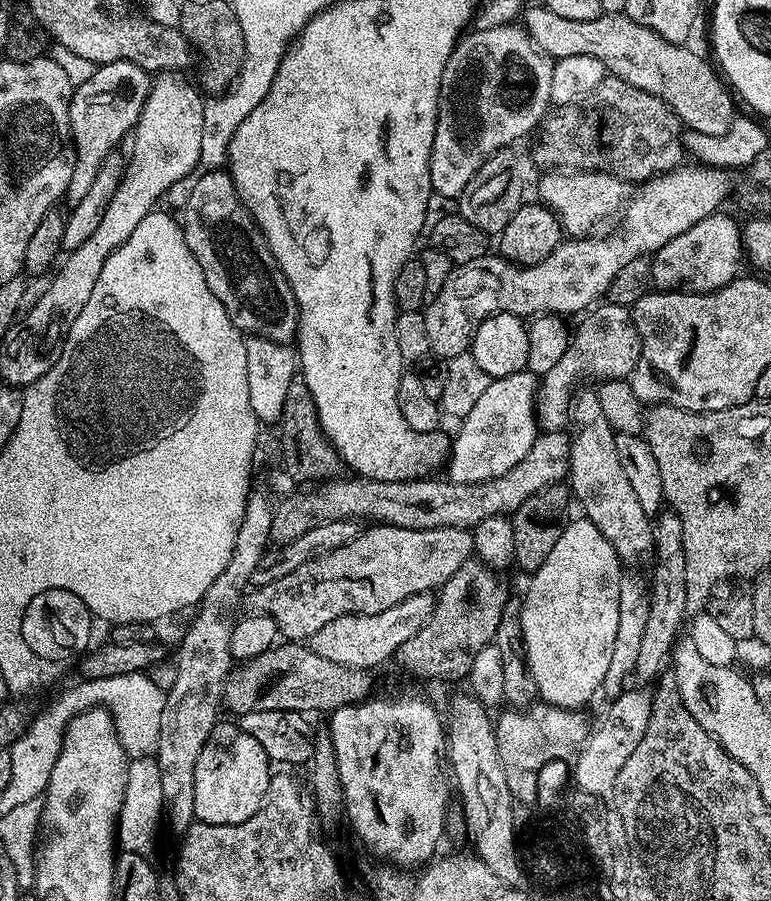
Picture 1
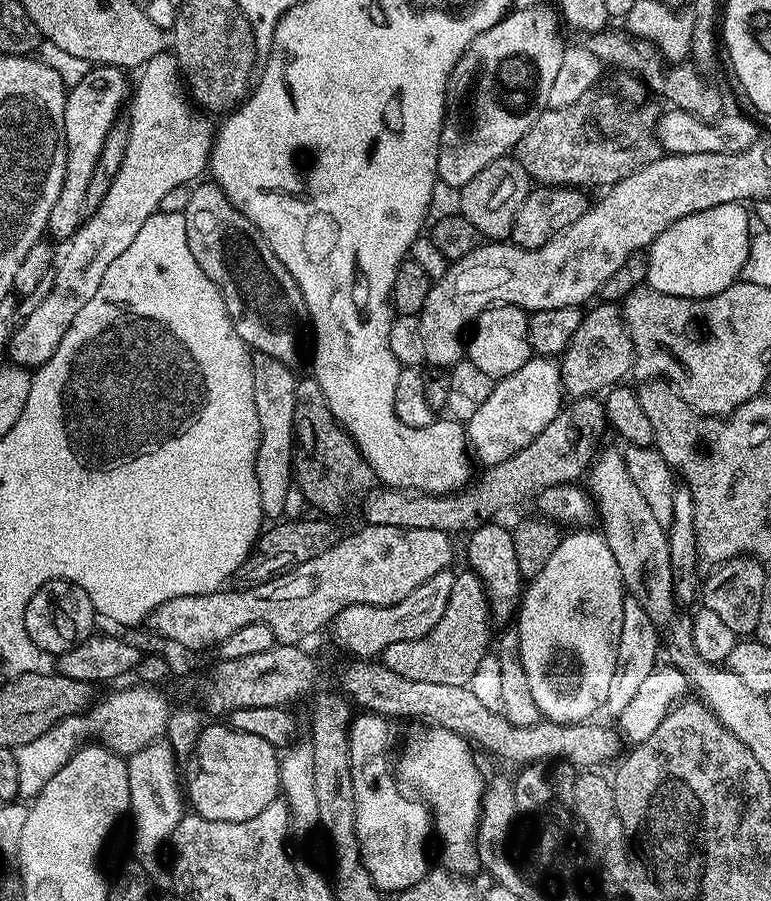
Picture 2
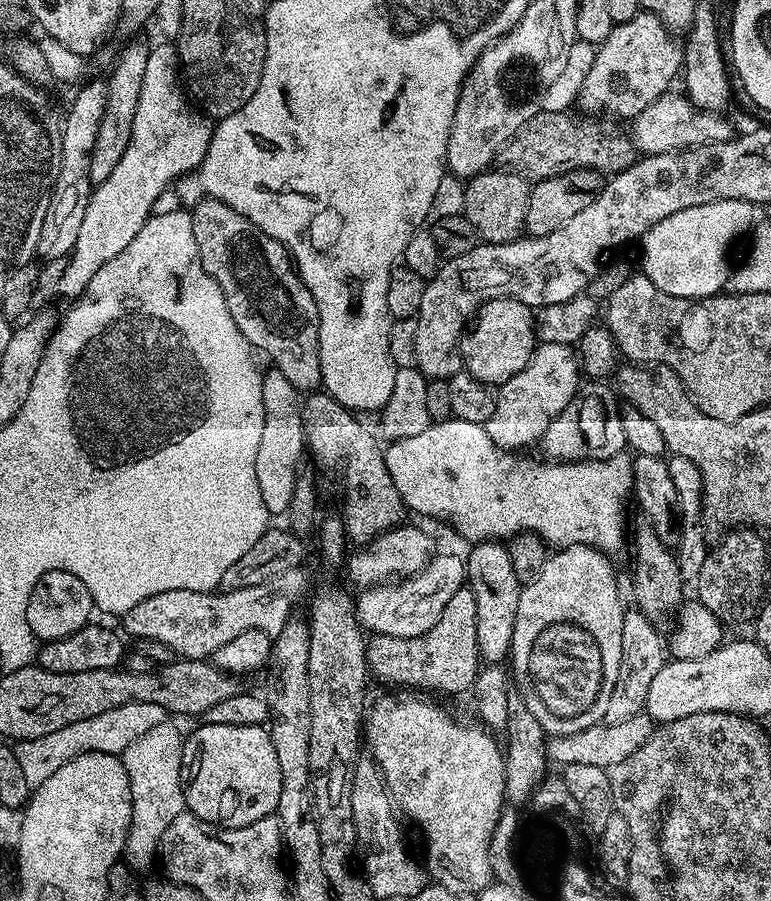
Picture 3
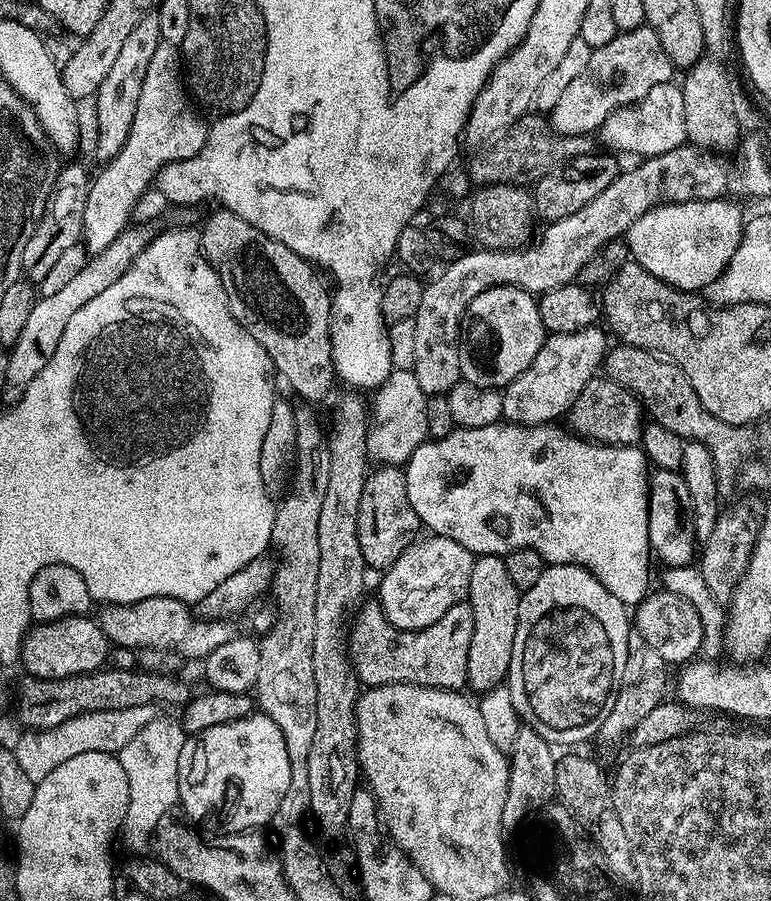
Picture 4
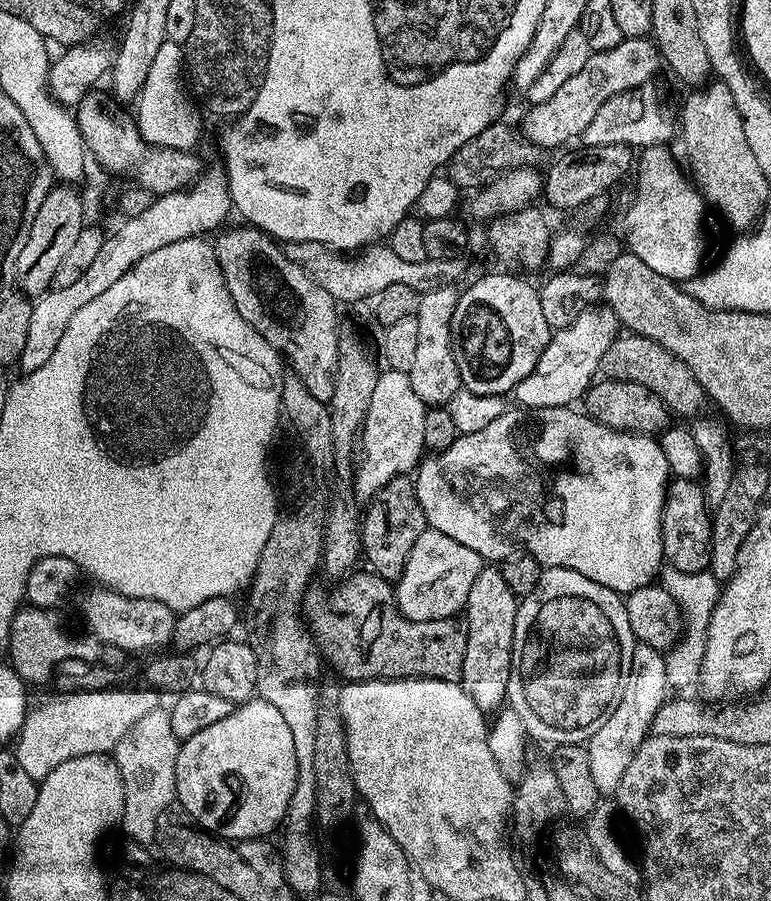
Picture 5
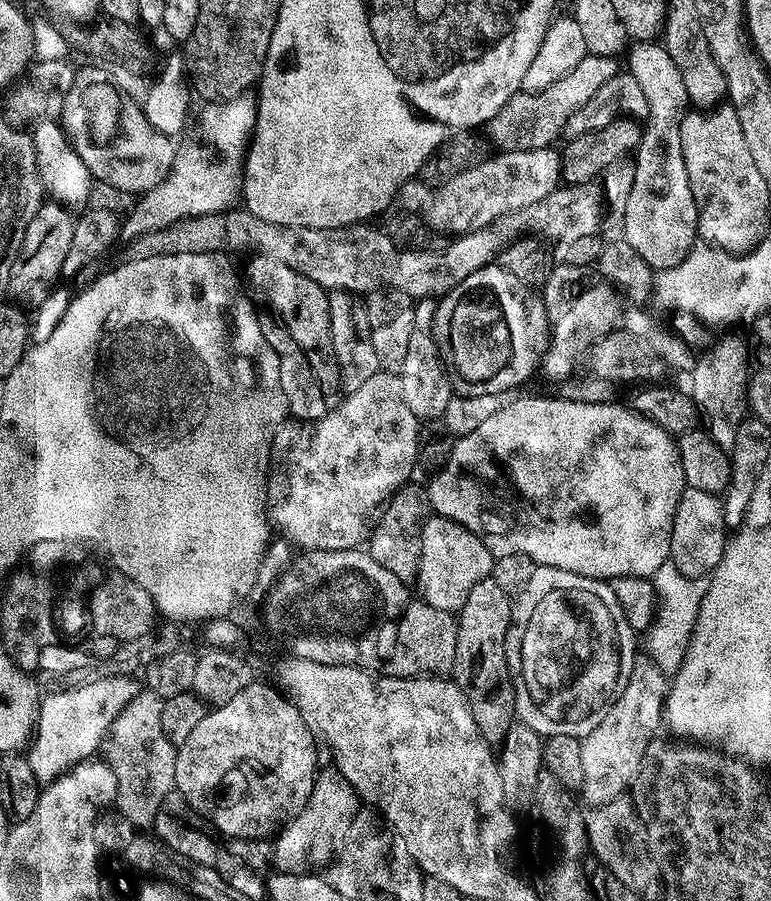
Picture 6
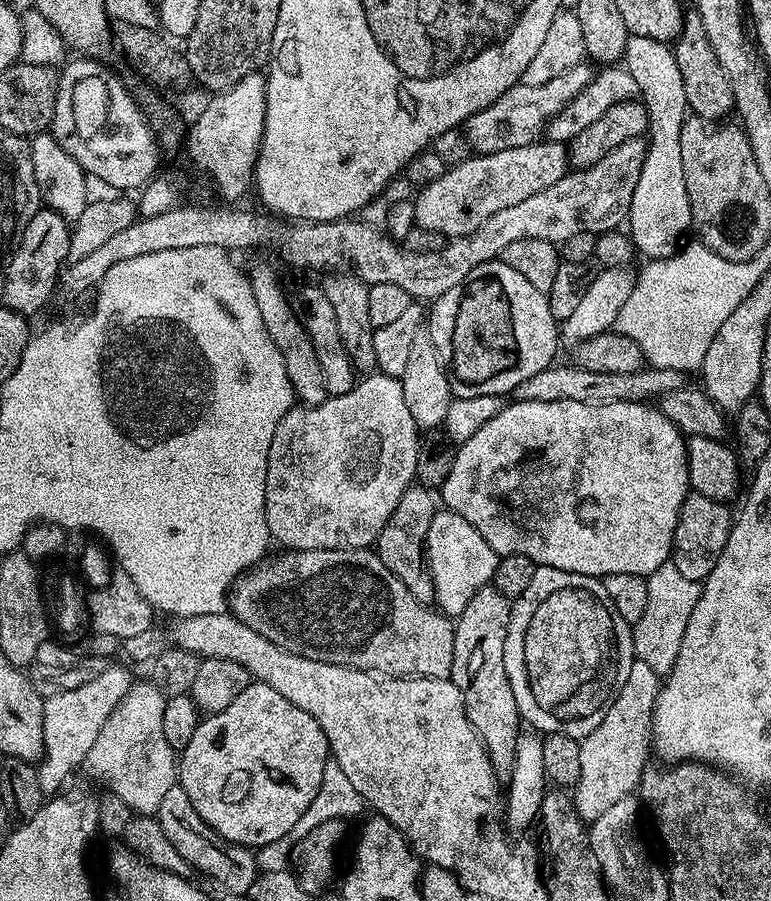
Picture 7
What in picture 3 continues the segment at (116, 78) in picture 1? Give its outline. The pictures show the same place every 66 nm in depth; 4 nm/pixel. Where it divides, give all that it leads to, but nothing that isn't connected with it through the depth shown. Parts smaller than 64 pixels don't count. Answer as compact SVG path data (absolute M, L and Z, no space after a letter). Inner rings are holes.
M103 79L81 83L68 113L62 116L60 141L62 162L58 166L58 178L48 197L46 218L42 218L42 234L38 234L35 255L41 261L64 260L75 246L78 230L86 215L88 197L94 185L90 178L90 154L94 150L94 138L98 138L98 122L102 122L102 110L106 110L107 83Z

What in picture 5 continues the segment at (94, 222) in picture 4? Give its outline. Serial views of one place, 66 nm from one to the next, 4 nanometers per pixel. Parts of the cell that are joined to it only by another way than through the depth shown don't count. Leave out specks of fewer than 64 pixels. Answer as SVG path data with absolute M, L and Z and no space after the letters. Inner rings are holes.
M170 39L164 40L154 57L149 73L146 74L146 82L140 88L136 99L138 110L134 112L140 136L149 145L191 151L200 138L202 118L198 112L199 107L194 102L192 105L186 92L182 80L185 68L183 45Z

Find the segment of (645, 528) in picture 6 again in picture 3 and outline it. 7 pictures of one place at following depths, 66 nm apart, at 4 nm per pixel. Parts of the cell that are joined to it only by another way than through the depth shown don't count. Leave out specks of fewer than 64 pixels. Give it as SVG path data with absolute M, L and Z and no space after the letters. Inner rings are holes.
M453 419L451 422L429 423L422 434L414 434L410 438L391 441L383 449L384 461L390 470L390 478L394 478L394 486L398 494L404 499L405 509L421 512L424 516L448 516L448 520L468 539L468 542L479 542L481 540L494 540L497 542L507 541L509 538L517 536L520 532L533 532L535 536L540 536L545 544L553 549L569 548L575 544L581 544L587 548L597 548L599 552L613 554L612 552L625 551L626 532L624 536L624 507L633 495L632 490L632 460L627 455L621 454L612 456L609 460L573 460L571 462L545 462L540 460L523 460L515 451L499 448L490 438L487 427L474 422L464 422Z

